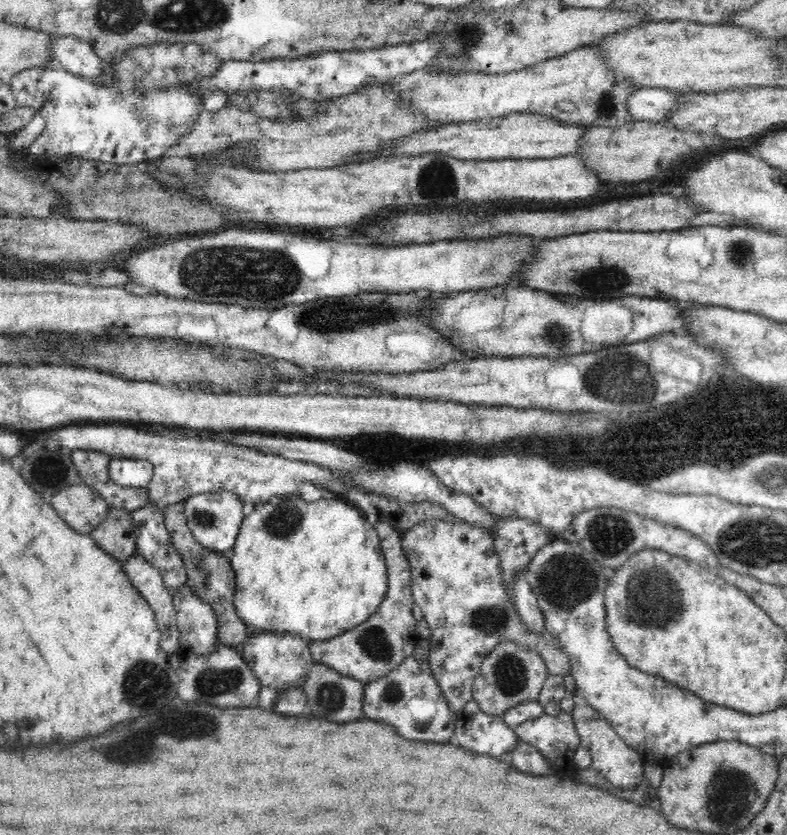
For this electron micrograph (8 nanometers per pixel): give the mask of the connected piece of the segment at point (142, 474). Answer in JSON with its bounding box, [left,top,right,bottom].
[108,458,153,488]

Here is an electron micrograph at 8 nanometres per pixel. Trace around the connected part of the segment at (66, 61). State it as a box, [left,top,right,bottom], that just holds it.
[53,37,102,82]

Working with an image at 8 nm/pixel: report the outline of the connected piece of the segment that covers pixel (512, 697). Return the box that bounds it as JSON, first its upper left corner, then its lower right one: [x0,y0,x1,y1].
[473,641,549,716]

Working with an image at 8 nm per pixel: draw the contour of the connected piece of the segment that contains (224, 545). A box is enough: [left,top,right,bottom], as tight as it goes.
[182,493,243,554]

